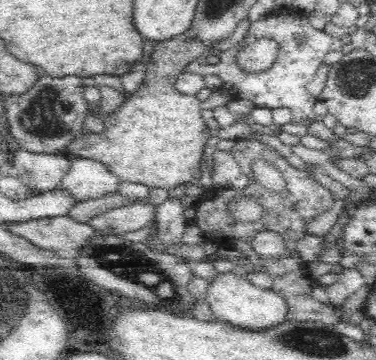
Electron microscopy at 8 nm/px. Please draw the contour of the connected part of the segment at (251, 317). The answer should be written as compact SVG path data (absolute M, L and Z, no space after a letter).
M232 271L216 272L215 276L207 282L204 300L217 320L224 320L239 328L248 328L249 331L263 330L281 324L285 322L287 316L287 305L277 292L256 286L246 276L236 275Z

